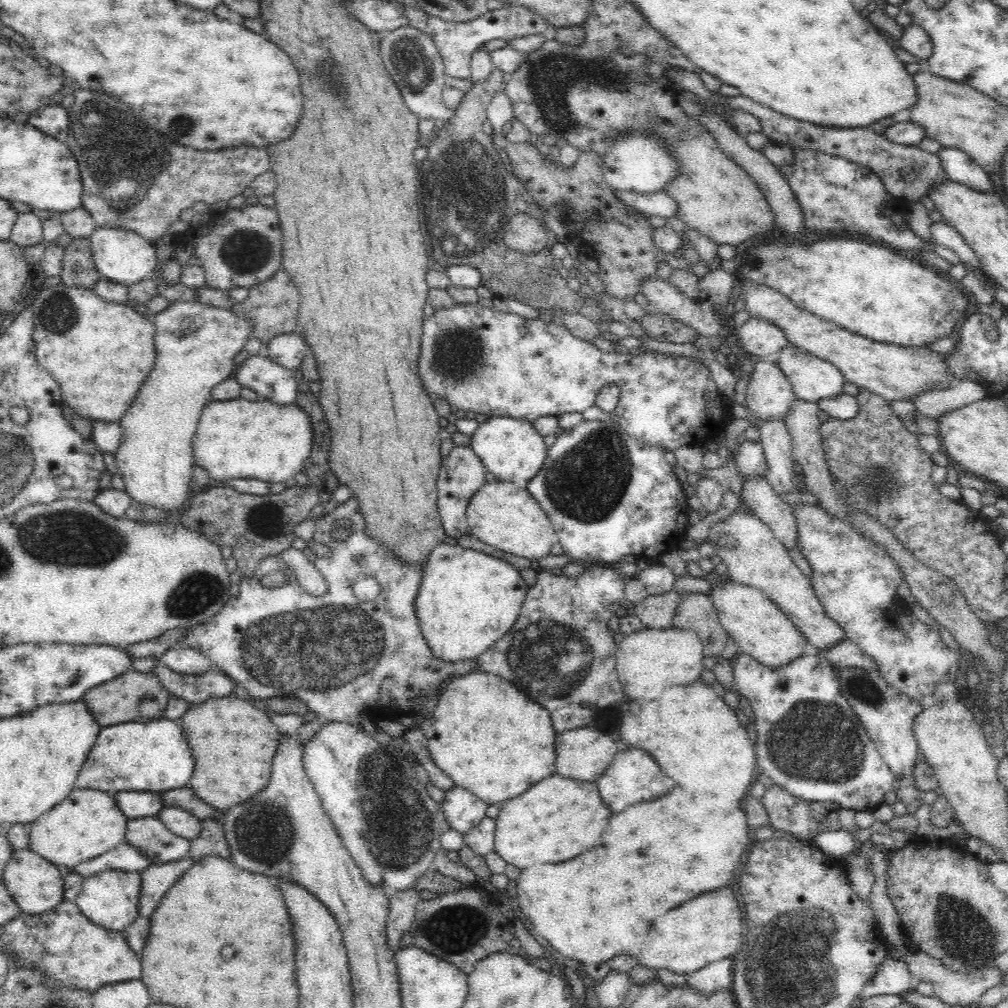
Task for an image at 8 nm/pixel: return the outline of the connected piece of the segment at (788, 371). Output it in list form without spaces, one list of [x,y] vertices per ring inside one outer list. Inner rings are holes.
[[[785,347],[773,356],[773,360],[792,385],[793,393],[798,399],[818,402],[820,398],[832,398],[832,396],[842,394],[845,379],[840,370],[828,361],[816,358],[814,355],[798,349],[798,347]]]

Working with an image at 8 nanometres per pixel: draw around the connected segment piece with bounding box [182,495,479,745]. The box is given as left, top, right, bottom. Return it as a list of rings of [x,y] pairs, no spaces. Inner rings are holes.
[[[351,496],[345,502],[340,503],[335,510],[330,513],[324,513],[321,517],[318,517],[316,521],[316,530],[314,532],[313,540],[320,542],[320,544],[326,544],[332,549],[332,554],[329,558],[318,558],[315,557],[314,551],[308,547],[302,548],[302,553],[310,563],[314,564],[316,570],[322,574],[328,583],[328,592],[323,597],[312,596],[304,589],[301,588],[300,583],[297,581],[297,576],[295,572],[287,565],[287,562],[278,562],[279,556],[266,556],[258,562],[256,570],[254,570],[254,575],[252,577],[242,577],[238,585],[239,590],[237,596],[232,599],[230,598],[228,602],[219,610],[213,617],[211,621],[204,622],[202,624],[193,626],[185,632],[182,643],[190,648],[198,649],[204,656],[210,659],[210,664],[212,667],[218,668],[223,673],[226,673],[232,680],[235,680],[236,684],[240,687],[244,687],[248,690],[250,696],[256,698],[257,700],[263,700],[265,698],[272,697],[294,697],[299,698],[306,703],[309,712],[316,713],[316,719],[314,722],[305,723],[298,728],[298,742],[300,744],[306,744],[306,742],[312,742],[312,738],[316,738],[316,734],[326,726],[326,724],[332,724],[332,722],[346,722],[351,726],[356,726],[361,728],[361,715],[366,716],[373,723],[378,723],[380,721],[398,721],[400,717],[410,716],[415,718],[430,718],[437,707],[437,700],[442,694],[442,688],[440,685],[444,683],[447,679],[452,680],[456,677],[461,677],[462,675],[476,672],[479,670],[478,663],[476,659],[470,659],[458,662],[444,662],[442,659],[434,657],[426,639],[422,637],[422,631],[418,626],[418,621],[416,620],[416,613],[414,610],[414,598],[418,592],[418,586],[422,580],[422,574],[424,570],[424,563],[422,562],[406,562],[403,558],[398,558],[393,551],[388,550],[381,542],[370,538],[369,534],[365,531],[365,520],[362,517],[362,512],[358,500],[355,496]],[[338,519],[348,519],[352,520],[353,525],[351,526],[351,533],[345,540],[336,540],[330,535],[332,526]],[[280,571],[285,574],[287,580],[281,586],[276,586],[272,589],[265,589],[262,585],[258,584],[258,578],[260,576],[266,576],[267,574],[274,574]],[[366,576],[374,576],[378,582],[380,582],[381,592],[376,598],[376,600],[362,602],[359,601],[354,592],[352,592],[353,584],[356,580],[360,578],[366,578]]]

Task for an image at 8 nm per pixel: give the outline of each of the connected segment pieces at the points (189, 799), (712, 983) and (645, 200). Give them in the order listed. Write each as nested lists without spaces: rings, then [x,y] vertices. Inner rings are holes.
[[[190,788],[172,789],[166,791],[160,791],[160,799],[164,806],[174,805],[188,812],[192,813],[196,818],[204,820],[204,818],[221,819],[224,818],[222,811],[212,808],[212,806],[206,804],[202,799],[198,798]]]
[[[731,958],[712,962],[696,972],[686,975],[689,988],[700,994],[709,995],[717,990],[729,990],[733,982]]]
[[[612,190],[614,197],[618,197],[622,203],[626,203],[634,211],[638,211],[650,216],[674,216],[676,212],[676,204],[674,199],[668,197],[664,191],[646,192],[638,194],[630,190]]]

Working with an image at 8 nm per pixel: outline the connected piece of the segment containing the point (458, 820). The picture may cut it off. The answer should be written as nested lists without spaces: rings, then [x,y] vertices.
[[[453,785],[450,790],[443,791],[442,803],[440,803],[440,809],[442,809],[442,813],[444,813],[450,829],[456,830],[456,832],[460,832],[461,834],[473,829],[478,822],[486,818],[487,806],[488,804],[478,799],[478,797],[474,796],[470,791],[456,785]]]

